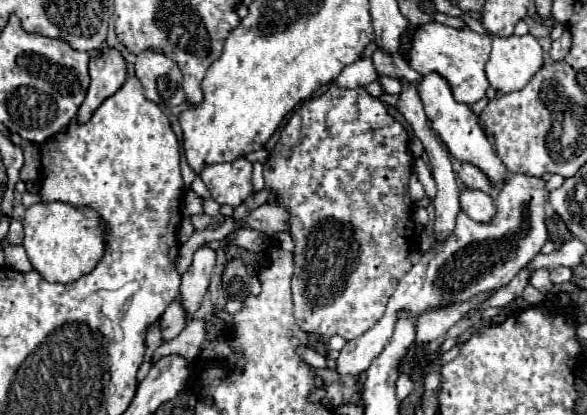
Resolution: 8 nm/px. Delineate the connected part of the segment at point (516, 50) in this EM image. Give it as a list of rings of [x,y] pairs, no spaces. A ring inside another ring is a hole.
[[[533,35],[493,37],[485,73],[493,89],[511,93],[523,89],[541,65],[543,51]]]

